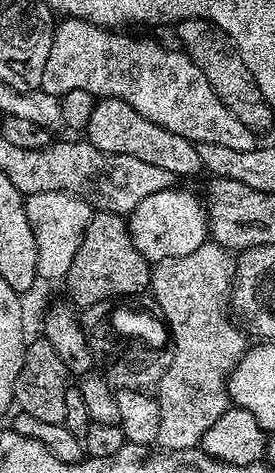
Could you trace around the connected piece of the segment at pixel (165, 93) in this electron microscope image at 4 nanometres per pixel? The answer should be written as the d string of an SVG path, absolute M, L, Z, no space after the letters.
M64 18L55 29L53 45L45 61L45 73L41 73L41 90L60 96L69 93L69 89L85 89L85 93L99 99L120 99L125 101L125 105L133 105L133 109L149 121L161 125L161 129L169 129L169 133L177 133L193 144L212 143L243 151L247 127L241 125L233 113L229 113L221 98L214 93L213 85L186 51L170 51L151 39L134 39L123 33L122 30L108 29L97 23L86 23L84 19Z

